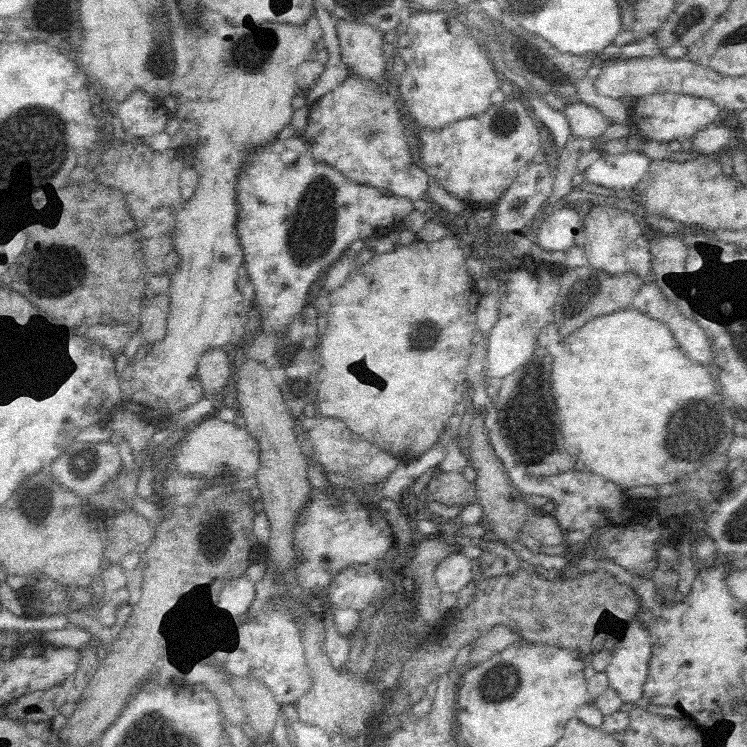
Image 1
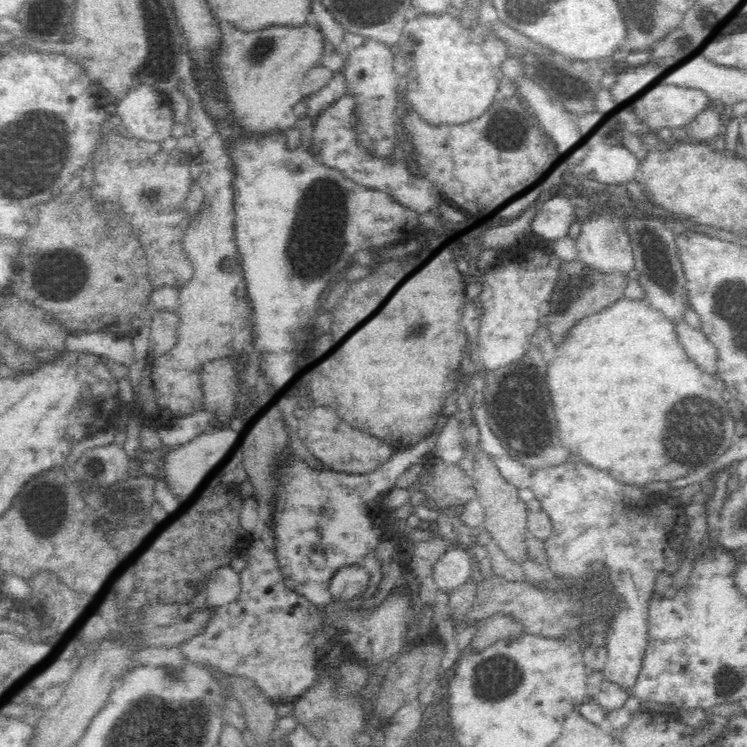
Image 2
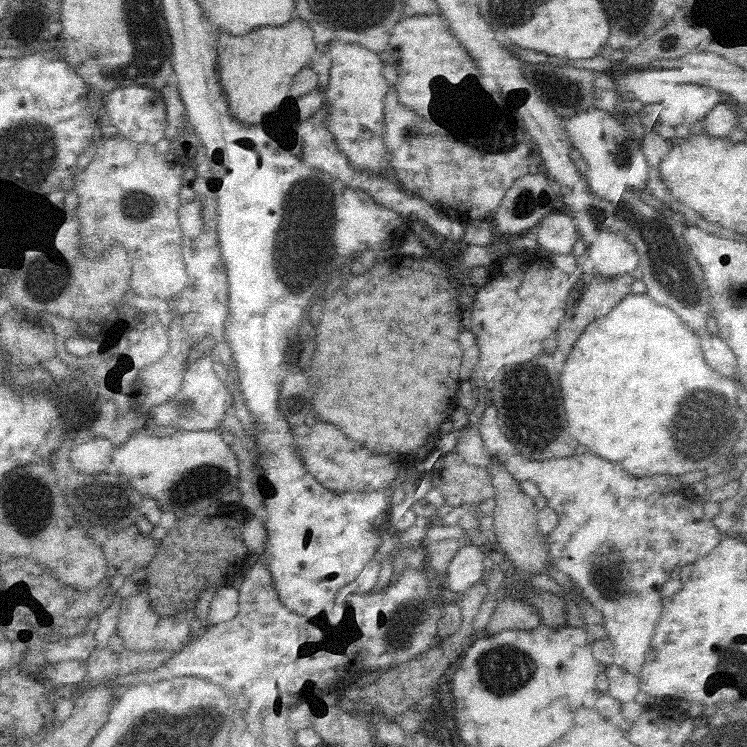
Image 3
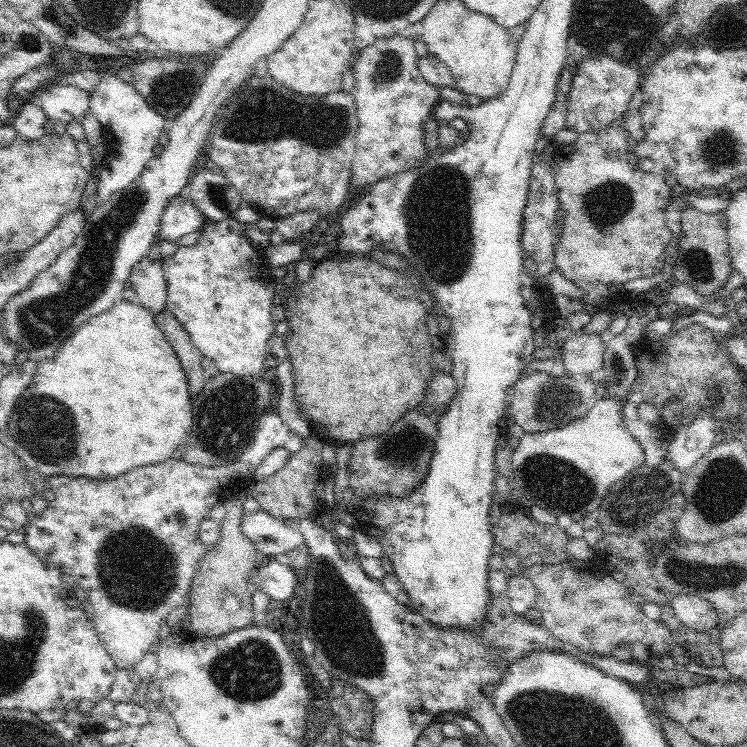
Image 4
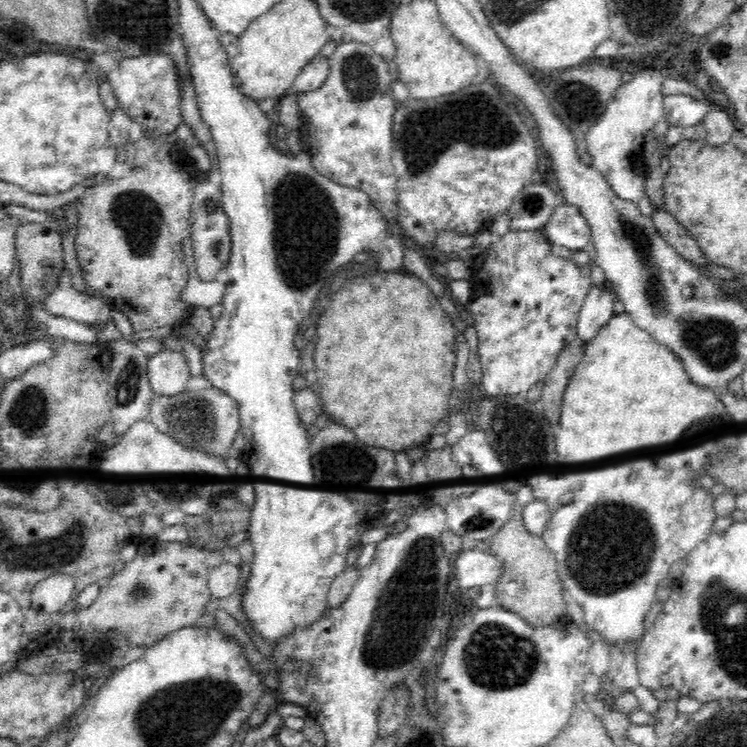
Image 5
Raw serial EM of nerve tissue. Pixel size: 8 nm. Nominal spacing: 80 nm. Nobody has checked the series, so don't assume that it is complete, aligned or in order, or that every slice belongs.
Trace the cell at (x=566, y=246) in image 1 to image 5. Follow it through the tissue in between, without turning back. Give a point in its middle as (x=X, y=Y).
(x=568, y=228)

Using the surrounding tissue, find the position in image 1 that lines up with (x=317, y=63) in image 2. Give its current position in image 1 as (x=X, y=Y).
(x=311, y=56)

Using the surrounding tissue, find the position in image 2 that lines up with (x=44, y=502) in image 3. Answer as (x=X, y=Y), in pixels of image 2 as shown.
(x=59, y=502)

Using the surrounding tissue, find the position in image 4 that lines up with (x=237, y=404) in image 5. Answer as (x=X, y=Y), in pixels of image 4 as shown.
(x=510, y=391)

